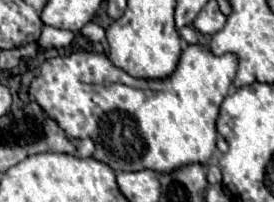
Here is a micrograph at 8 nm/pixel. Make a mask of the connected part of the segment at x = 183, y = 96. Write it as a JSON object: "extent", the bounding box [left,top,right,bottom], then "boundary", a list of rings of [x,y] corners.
{"extent":[19,46,237,174],"boundary":[[[187,46],[181,54],[181,60],[173,76],[163,80],[159,90],[151,90],[151,80],[131,78],[123,70],[115,68],[105,53],[76,50],[45,60],[35,70],[23,74],[19,98],[25,104],[39,102],[39,106],[47,110],[47,116],[59,122],[59,128],[63,128],[67,138],[71,140],[91,138],[95,142],[93,158],[107,164],[109,168],[123,172],[153,170],[157,174],[167,174],[167,170],[177,170],[179,166],[187,166],[187,162],[203,162],[203,166],[209,164],[211,156],[217,150],[215,116],[219,114],[223,98],[229,94],[235,70],[237,70],[235,54],[213,56],[209,50],[201,46]]]}

